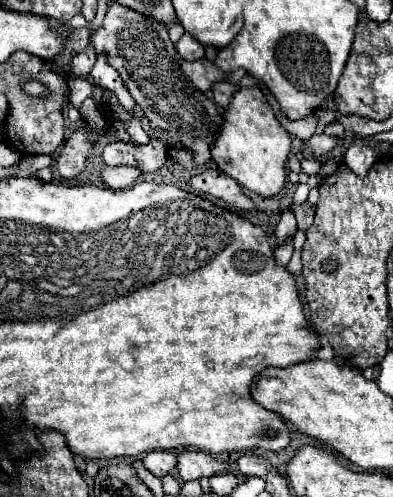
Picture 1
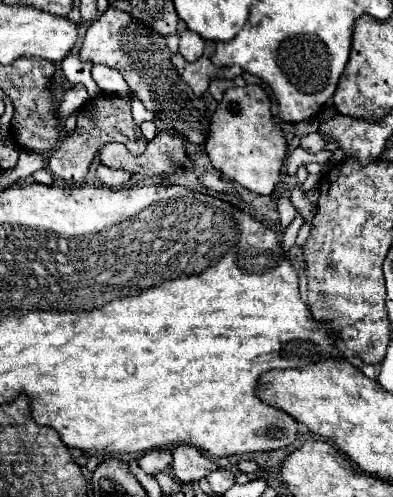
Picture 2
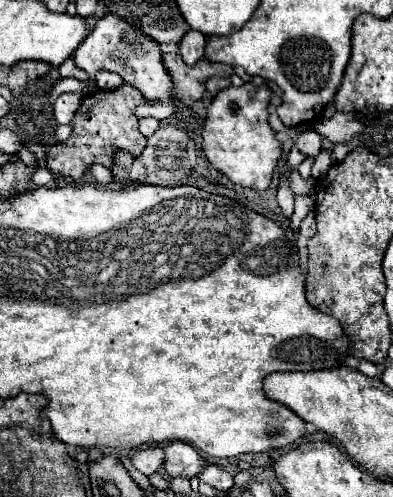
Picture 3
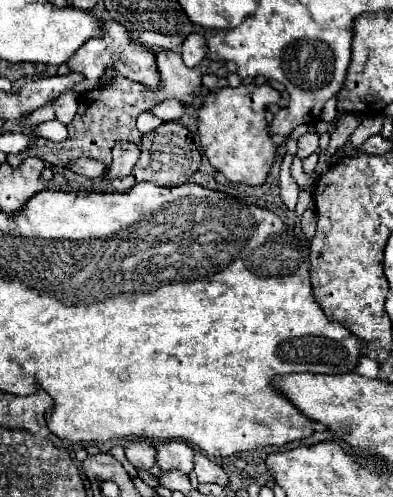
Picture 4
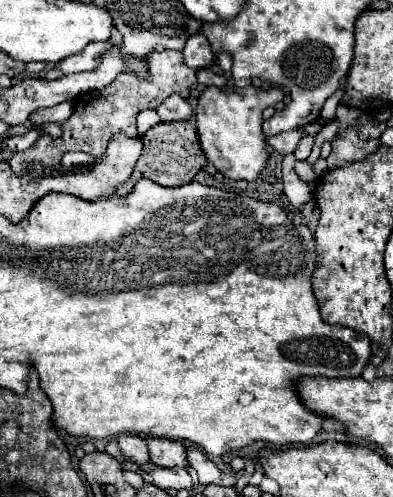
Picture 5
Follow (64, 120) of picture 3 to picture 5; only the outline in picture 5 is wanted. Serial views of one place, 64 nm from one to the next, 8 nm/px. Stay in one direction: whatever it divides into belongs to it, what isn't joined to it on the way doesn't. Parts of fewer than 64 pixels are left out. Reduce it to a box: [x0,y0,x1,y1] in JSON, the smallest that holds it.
[32,100,74,126]

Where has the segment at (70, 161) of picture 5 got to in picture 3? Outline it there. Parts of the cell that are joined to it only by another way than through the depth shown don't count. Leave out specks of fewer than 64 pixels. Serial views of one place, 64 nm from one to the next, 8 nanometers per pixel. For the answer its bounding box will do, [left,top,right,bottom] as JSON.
[90,164,114,184]

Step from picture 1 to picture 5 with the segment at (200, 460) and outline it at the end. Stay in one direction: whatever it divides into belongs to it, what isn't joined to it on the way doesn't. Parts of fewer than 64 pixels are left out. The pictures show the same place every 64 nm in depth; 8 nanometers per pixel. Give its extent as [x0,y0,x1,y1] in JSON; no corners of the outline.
[146,438,188,468]

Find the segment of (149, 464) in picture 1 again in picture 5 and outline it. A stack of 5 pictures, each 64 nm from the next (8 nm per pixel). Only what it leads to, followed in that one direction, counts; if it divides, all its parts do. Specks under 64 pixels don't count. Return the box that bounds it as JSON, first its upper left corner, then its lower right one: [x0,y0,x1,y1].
[118,434,150,466]

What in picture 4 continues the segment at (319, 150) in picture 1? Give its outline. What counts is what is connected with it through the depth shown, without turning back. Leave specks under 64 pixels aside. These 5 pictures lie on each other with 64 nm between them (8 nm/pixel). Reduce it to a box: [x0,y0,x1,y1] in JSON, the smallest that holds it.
[298,132,318,158]

